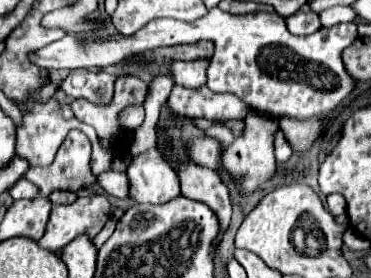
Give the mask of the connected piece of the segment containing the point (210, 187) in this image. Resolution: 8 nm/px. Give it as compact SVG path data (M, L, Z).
M181 165L179 167L179 181L181 181L181 191L187 199L203 201L219 219L219 235L213 241L211 253L219 253L219 243L223 233L229 227L231 221L231 199L229 199L229 189L221 183L219 175L211 169L199 167L199 165Z

